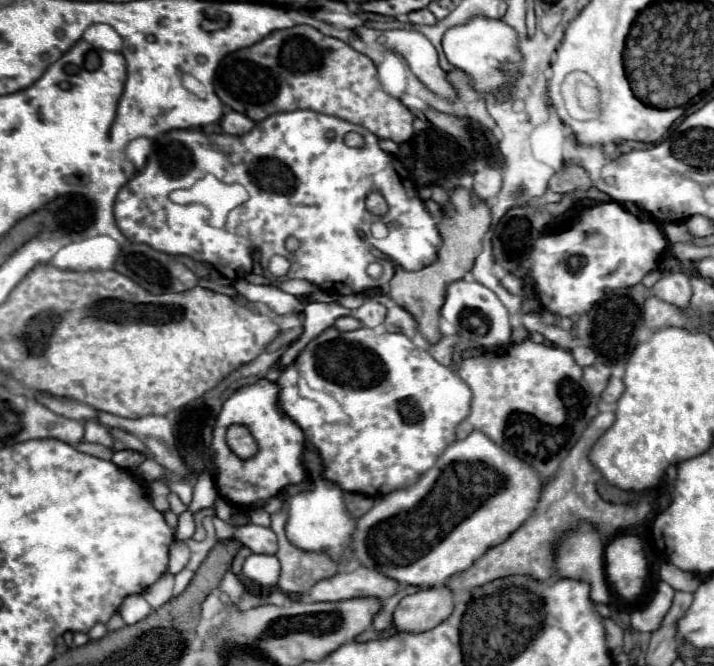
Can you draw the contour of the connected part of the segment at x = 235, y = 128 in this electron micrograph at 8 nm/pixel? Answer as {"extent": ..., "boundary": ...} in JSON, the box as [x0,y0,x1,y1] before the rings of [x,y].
{"extent":[221,111,255,135],"boundary":[[[231,111],[231,113],[223,115],[223,119],[221,119],[221,129],[229,135],[243,135],[243,133],[251,131],[253,125],[255,123],[247,115],[237,113],[237,111]]]}

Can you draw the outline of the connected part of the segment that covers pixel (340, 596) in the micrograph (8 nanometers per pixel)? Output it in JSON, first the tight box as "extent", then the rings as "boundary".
{"extent":[309,565,401,601],"boundary":[[[359,565],[351,573],[337,573],[331,579],[319,581],[309,597],[313,601],[345,601],[355,597],[387,599],[395,595],[399,587],[401,583],[395,583],[395,579],[387,579],[387,575],[379,575],[379,571]]]}

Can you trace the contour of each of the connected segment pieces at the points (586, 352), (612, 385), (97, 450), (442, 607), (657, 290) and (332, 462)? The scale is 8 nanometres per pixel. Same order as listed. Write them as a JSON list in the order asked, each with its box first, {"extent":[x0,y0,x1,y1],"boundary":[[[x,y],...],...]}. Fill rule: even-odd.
[{"extent":[571,347,597,367],"boundary":[[[575,347],[571,353],[573,353],[575,361],[577,361],[581,367],[593,365],[595,359],[597,359],[597,355],[595,355],[595,351],[593,351],[591,347]]]},{"extent":[601,377,625,403],"boundary":[[[611,377],[607,389],[605,389],[603,395],[601,395],[601,401],[605,401],[605,403],[617,403],[617,399],[619,399],[621,393],[623,393],[623,389],[625,389],[625,387],[623,387],[623,381],[617,379],[617,377]]]},{"extent":[75,441,113,459],"boundary":[[[81,441],[75,445],[77,451],[83,451],[87,455],[93,455],[93,457],[99,457],[99,459],[111,459],[113,455],[113,449],[109,447],[103,447],[103,445],[97,445],[97,443],[87,443],[87,441]]]},{"extent":[393,587,453,633],"boundary":[[[433,587],[407,595],[393,613],[393,627],[405,633],[423,633],[439,625],[453,611],[453,595],[447,587]]]},{"extent":[653,271,691,309],"boundary":[[[665,271],[663,277],[653,285],[653,295],[657,295],[659,299],[673,303],[681,309],[687,309],[689,299],[691,299],[691,283],[689,283],[689,275],[681,273],[681,271]]]},{"extent":[277,327,471,497],"boundary":[[[335,327],[325,329],[281,373],[277,385],[281,409],[301,427],[307,443],[319,451],[323,477],[337,483],[343,491],[357,491],[369,497],[411,487],[455,441],[455,429],[471,407],[471,389],[457,373],[437,363],[427,351],[417,349],[403,333],[377,335],[369,327],[349,333],[341,333]]]}]

